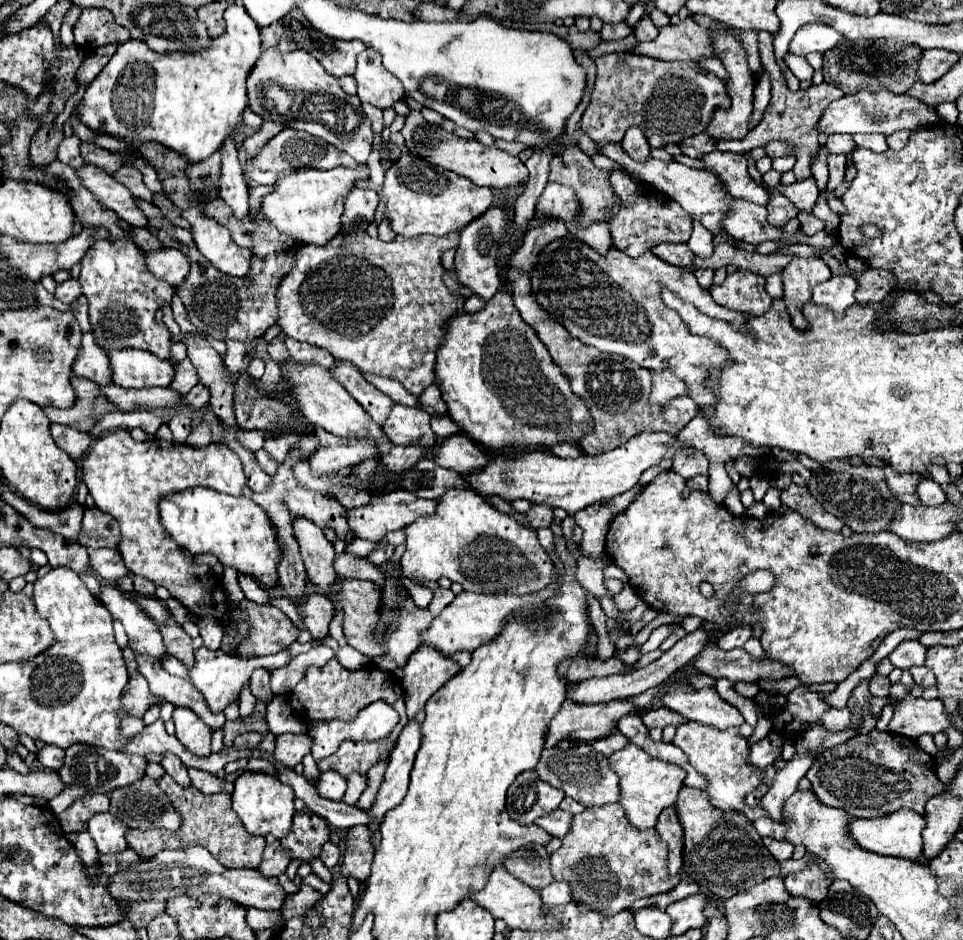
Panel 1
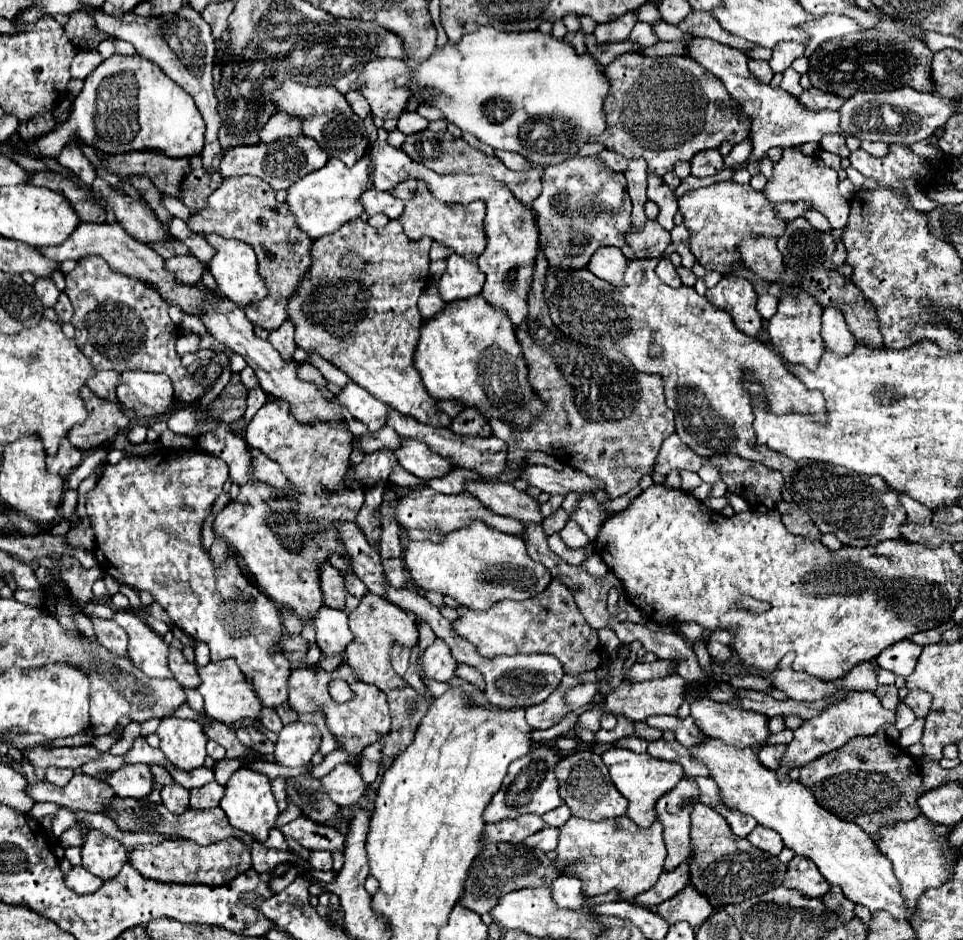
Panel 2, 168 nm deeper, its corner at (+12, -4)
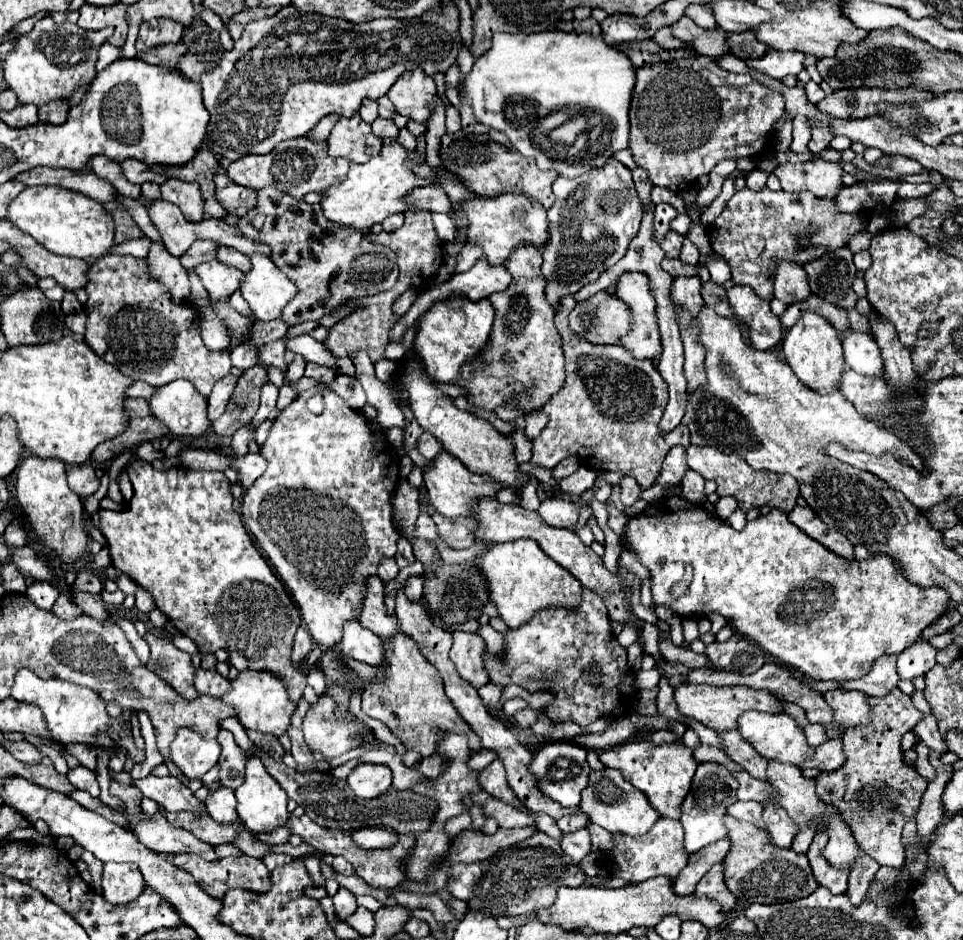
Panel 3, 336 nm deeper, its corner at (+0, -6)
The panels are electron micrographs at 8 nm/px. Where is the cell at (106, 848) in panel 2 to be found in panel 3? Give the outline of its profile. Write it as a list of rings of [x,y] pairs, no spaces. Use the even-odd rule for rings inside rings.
[[[107,863],[103,867],[103,897],[113,905],[129,903],[143,889],[145,881],[135,863]]]

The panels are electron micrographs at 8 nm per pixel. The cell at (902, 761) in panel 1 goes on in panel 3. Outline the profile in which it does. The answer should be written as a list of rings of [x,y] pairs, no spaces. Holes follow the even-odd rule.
[[[893,689],[885,697],[869,697],[869,705],[879,715],[879,723],[867,727],[851,727],[843,735],[845,763],[835,771],[823,771],[815,777],[817,795],[827,803],[839,807],[843,819],[851,827],[863,853],[873,857],[879,865],[899,869],[905,859],[901,831],[909,817],[919,811],[927,781],[915,767],[903,761],[901,737],[911,731],[921,719],[921,711],[913,705],[911,697]]]

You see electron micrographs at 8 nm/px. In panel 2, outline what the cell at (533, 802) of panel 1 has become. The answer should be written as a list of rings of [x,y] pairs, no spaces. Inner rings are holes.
[[[535,745],[527,757],[519,757],[509,765],[507,777],[501,785],[501,789],[495,793],[491,805],[485,809],[483,819],[487,823],[499,823],[503,819],[515,819],[525,813],[535,813],[535,815],[545,815],[547,811],[557,809],[563,805],[561,795],[557,793],[557,777],[555,777],[555,767],[565,755],[553,747],[547,745]]]

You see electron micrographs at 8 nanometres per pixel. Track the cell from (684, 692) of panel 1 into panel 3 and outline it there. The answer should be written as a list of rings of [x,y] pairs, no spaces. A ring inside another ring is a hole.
[[[745,711],[743,715],[739,715],[739,723],[737,723],[737,731],[739,735],[753,745],[753,749],[767,757],[767,759],[779,759],[783,763],[801,763],[803,759],[807,759],[807,755],[811,755],[811,747],[805,741],[803,729],[797,727],[797,723],[787,715],[787,713],[763,713],[763,711]]]

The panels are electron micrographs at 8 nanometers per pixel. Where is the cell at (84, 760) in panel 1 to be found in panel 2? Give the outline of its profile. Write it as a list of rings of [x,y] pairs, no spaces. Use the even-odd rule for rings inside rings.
[[[137,763],[137,765],[123,765],[121,769],[117,769],[111,775],[111,779],[107,783],[115,789],[115,793],[119,797],[143,799],[143,797],[151,795],[155,779],[153,779],[149,765]]]

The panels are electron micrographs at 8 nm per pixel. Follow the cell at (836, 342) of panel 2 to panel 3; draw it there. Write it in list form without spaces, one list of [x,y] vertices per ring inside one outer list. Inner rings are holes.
[[[849,327],[841,335],[841,343],[843,343],[843,353],[845,353],[845,365],[849,365],[853,371],[863,373],[863,375],[885,373],[879,347],[875,339],[871,339],[871,335]]]

